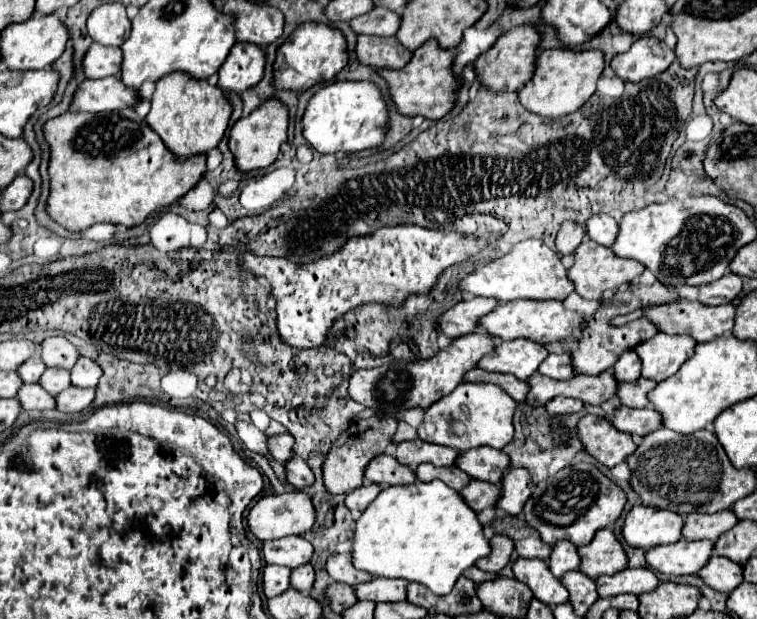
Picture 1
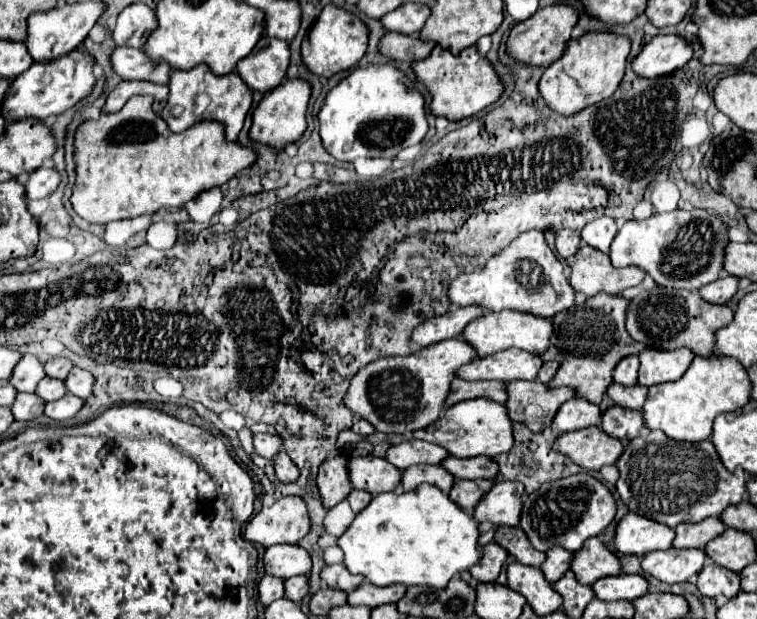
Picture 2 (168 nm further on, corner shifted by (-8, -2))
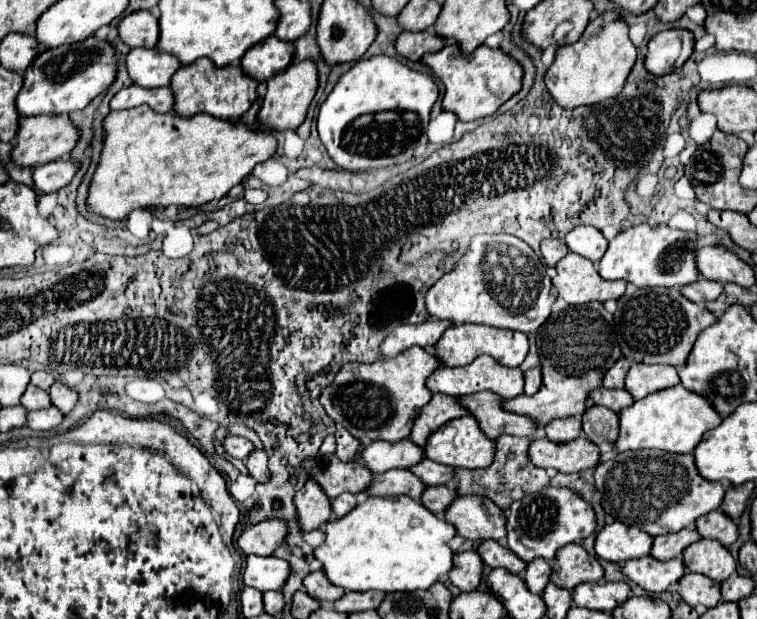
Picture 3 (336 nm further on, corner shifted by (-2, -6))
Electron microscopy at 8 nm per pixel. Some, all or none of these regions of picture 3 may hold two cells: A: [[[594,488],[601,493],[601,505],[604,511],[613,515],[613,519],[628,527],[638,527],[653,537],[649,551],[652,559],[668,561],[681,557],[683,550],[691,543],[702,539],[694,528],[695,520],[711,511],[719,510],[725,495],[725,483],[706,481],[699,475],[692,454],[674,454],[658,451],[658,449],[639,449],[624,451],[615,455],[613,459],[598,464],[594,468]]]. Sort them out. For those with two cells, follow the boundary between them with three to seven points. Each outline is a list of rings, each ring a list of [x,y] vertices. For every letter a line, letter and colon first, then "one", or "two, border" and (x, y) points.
A: two, border (693, 528), (685, 527), (674, 533), (657, 534), (653, 537)

